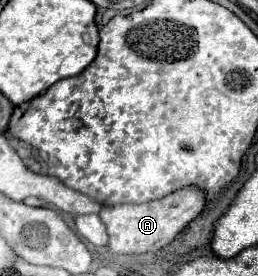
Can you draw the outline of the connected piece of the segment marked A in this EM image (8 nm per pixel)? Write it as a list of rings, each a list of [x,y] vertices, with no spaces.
[[[196,186],[180,188],[164,198],[146,202],[146,204],[118,204],[110,208],[102,208],[100,218],[106,224],[108,230],[108,248],[112,254],[144,254],[144,252],[156,252],[170,242],[176,240],[176,236],[184,230],[188,222],[192,222],[202,208],[206,206],[206,196]]]

